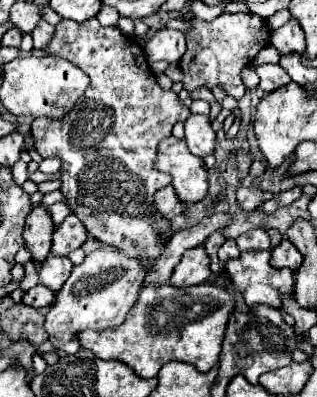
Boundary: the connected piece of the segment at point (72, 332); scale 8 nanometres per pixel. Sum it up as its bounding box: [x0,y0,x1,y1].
[44,251,146,353]

